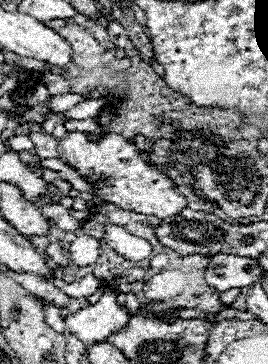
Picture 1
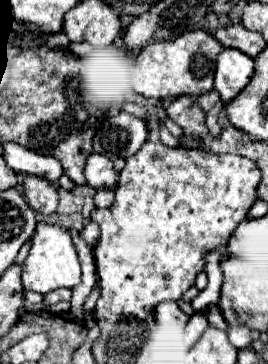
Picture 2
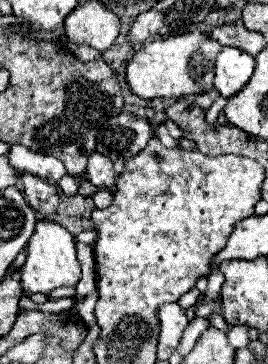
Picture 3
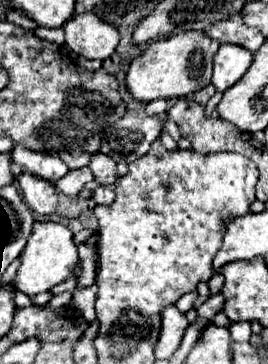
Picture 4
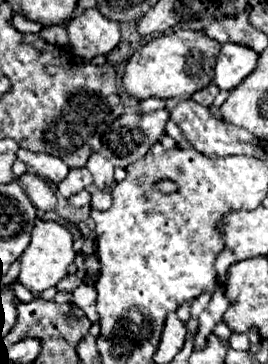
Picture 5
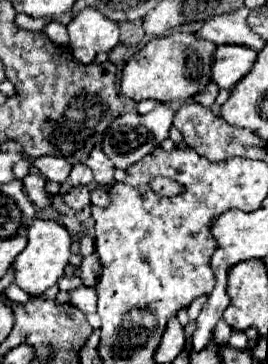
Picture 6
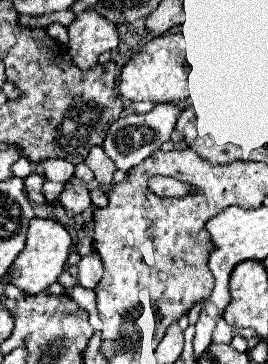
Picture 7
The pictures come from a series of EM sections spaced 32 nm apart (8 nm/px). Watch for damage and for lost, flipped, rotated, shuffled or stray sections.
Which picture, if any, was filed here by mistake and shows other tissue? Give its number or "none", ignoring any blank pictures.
1

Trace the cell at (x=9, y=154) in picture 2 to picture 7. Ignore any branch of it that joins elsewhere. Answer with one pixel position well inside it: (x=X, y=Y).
(x=60, y=171)

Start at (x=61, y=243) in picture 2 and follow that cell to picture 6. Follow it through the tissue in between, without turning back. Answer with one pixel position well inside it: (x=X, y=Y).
(x=43, y=262)

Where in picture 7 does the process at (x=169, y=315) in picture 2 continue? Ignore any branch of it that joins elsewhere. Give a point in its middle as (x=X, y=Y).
(x=171, y=349)

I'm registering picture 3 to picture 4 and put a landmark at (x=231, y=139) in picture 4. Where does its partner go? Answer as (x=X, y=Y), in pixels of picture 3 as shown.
(x=240, y=143)

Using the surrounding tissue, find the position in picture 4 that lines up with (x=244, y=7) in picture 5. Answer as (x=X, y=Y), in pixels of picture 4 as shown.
(x=239, y=6)

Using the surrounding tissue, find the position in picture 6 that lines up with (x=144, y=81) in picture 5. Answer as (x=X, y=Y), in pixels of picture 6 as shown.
(x=144, y=82)

